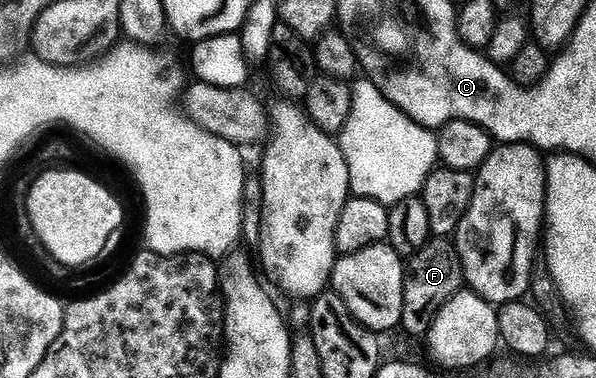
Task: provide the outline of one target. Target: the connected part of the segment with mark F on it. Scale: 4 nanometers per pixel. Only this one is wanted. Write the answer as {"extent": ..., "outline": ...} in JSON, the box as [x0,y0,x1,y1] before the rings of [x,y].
{"extent":[400,237,465,336],"outline":[[[436,237],[425,244],[406,263],[402,317],[400,318],[403,334],[427,336],[436,314],[462,290],[465,283],[464,266],[460,264],[460,254],[447,238]]]}

